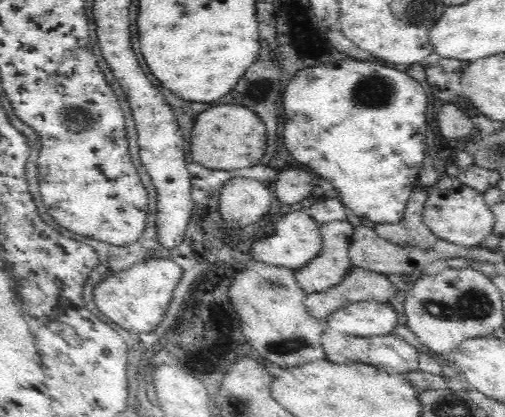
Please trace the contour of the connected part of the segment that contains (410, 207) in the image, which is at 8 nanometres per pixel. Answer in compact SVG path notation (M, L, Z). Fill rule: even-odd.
M416 186L408 197L404 218L394 224L377 224L378 236L402 247L431 249L439 239L422 221L427 190Z

